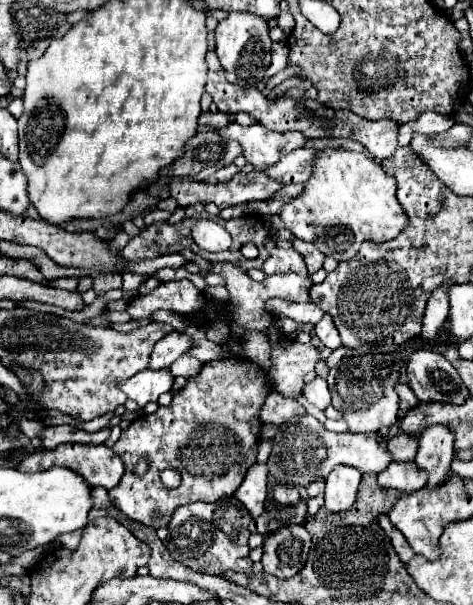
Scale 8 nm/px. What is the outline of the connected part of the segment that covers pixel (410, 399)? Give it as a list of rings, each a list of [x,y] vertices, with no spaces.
[[[398,383],[398,397],[400,397],[400,411],[398,411],[400,419],[404,419],[410,409],[414,409],[414,407],[420,405],[420,401],[414,397],[414,393],[410,391],[410,387],[404,385],[404,383]]]

